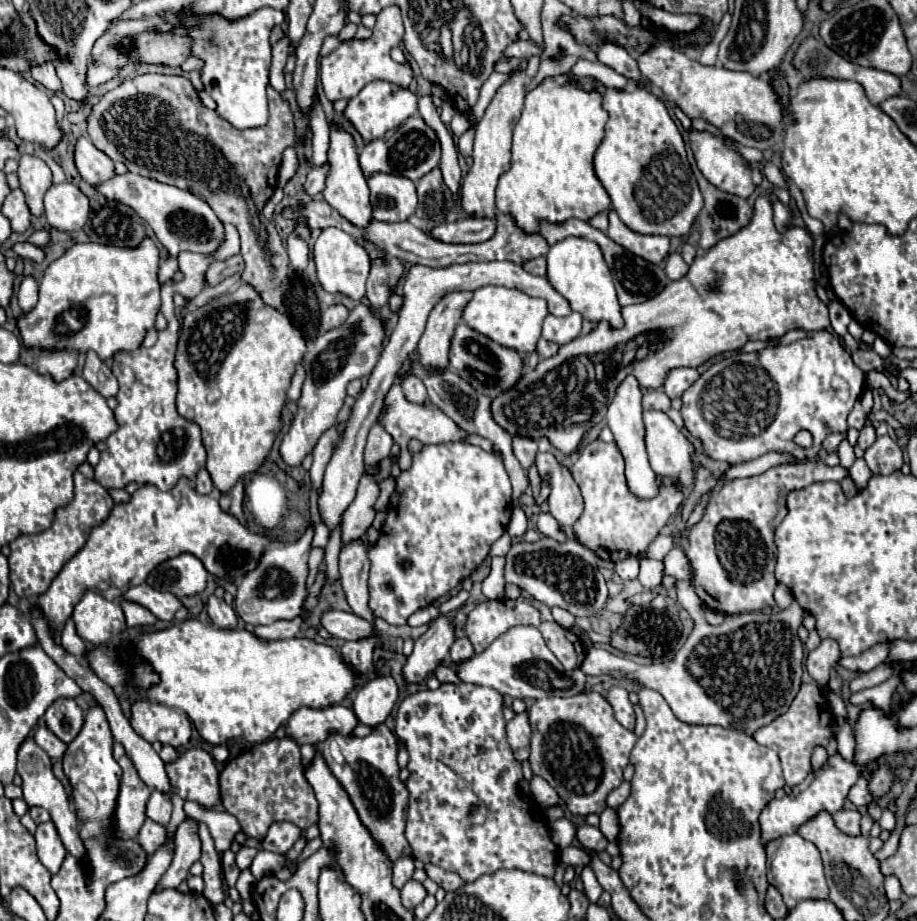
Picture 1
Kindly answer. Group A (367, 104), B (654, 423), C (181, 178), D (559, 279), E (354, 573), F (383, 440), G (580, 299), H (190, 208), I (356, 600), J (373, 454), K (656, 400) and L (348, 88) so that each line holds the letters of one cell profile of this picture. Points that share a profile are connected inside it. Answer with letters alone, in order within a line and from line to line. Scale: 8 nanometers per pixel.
A
B
C
D G
E I
F J
H
K
L

